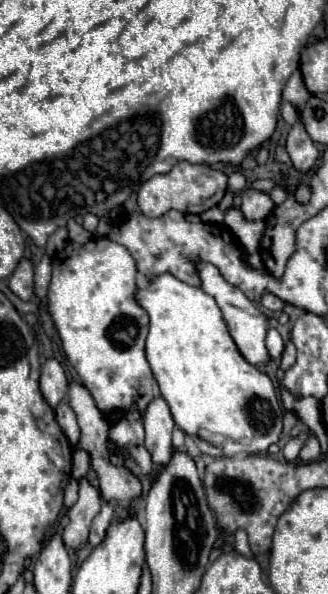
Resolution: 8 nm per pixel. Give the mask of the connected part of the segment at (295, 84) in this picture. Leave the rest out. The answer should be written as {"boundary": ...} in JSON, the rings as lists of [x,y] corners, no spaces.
{"boundary":[[[299,70],[295,71],[284,88],[283,100],[292,103],[297,109],[302,109],[305,106],[305,100],[310,95],[305,87],[301,72]]]}

